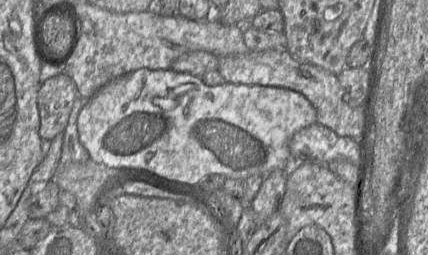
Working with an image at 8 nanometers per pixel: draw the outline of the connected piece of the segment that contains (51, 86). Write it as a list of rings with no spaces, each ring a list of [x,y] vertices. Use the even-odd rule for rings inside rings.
[[[64,71],[40,85],[37,106],[40,117],[39,135],[43,141],[51,141],[58,133],[64,132],[77,96],[75,82]]]

